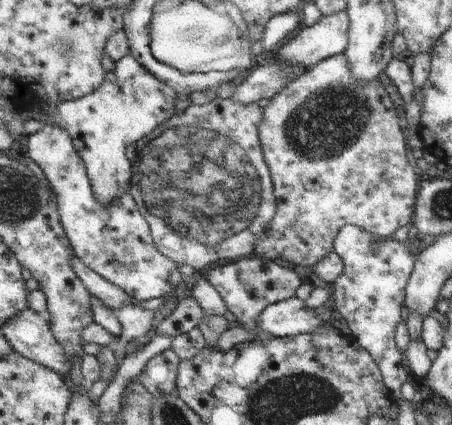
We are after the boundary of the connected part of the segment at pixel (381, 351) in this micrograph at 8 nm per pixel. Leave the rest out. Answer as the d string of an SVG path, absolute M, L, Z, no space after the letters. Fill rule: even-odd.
M345 226L335 240L335 252L345 260L347 266L343 276L333 284L335 302L331 306L335 306L341 318L347 322L349 330L353 332L351 336L357 338L359 344L379 362L385 384L391 388L395 402L403 400L403 384L413 382L413 376L409 376L403 366L405 354L401 352L395 336L395 330L403 318L401 306L407 300L407 286L419 258L417 254L409 252L409 244L419 244L413 234L409 242L399 242L395 238L381 240L359 226Z

